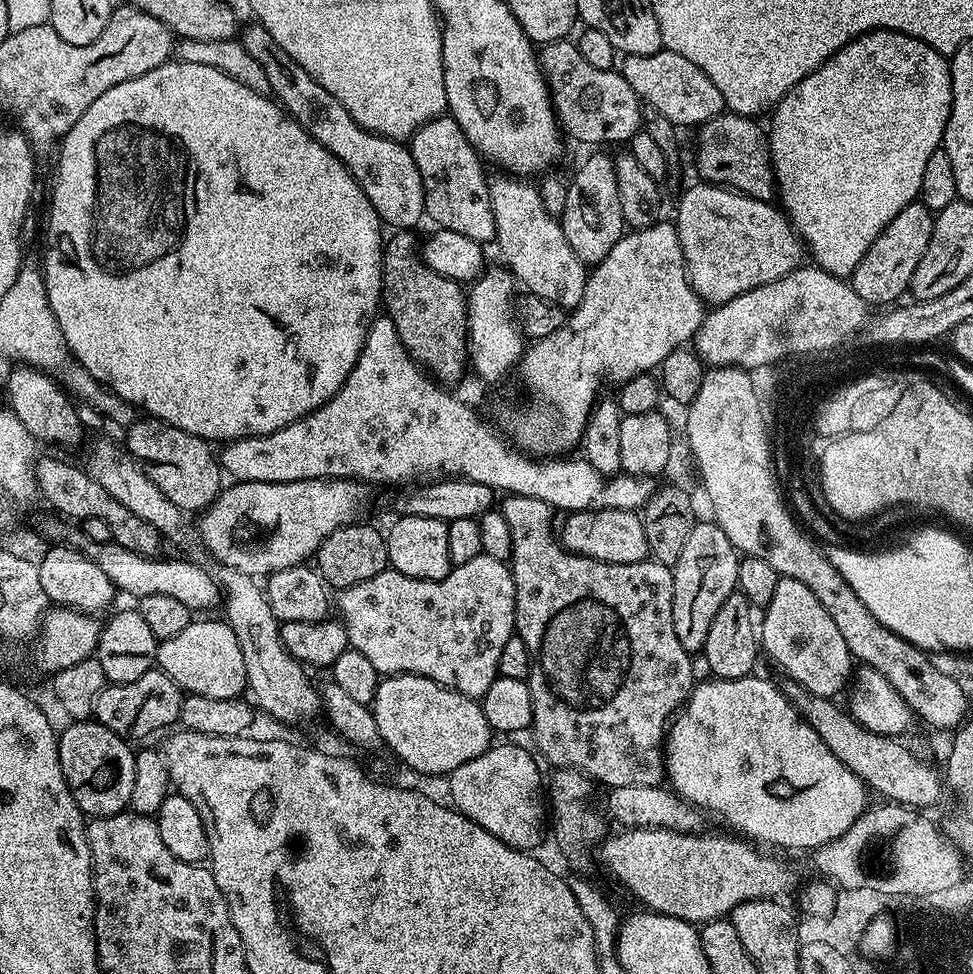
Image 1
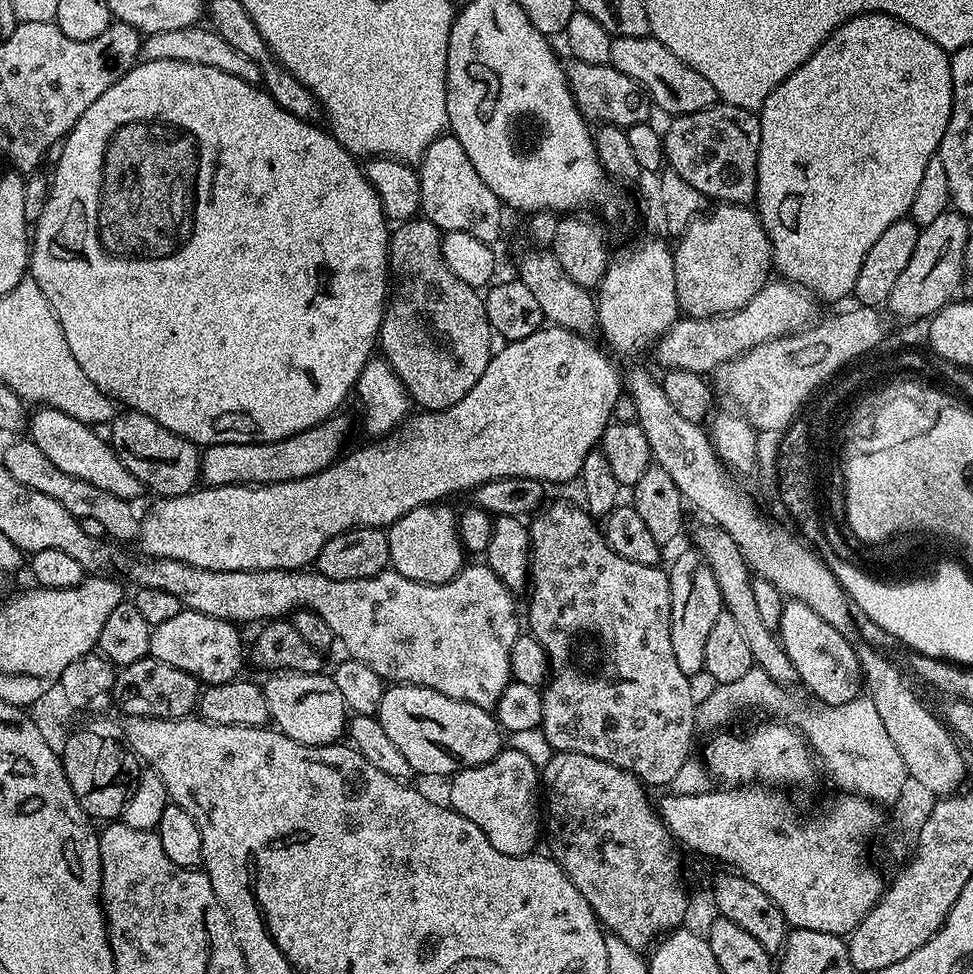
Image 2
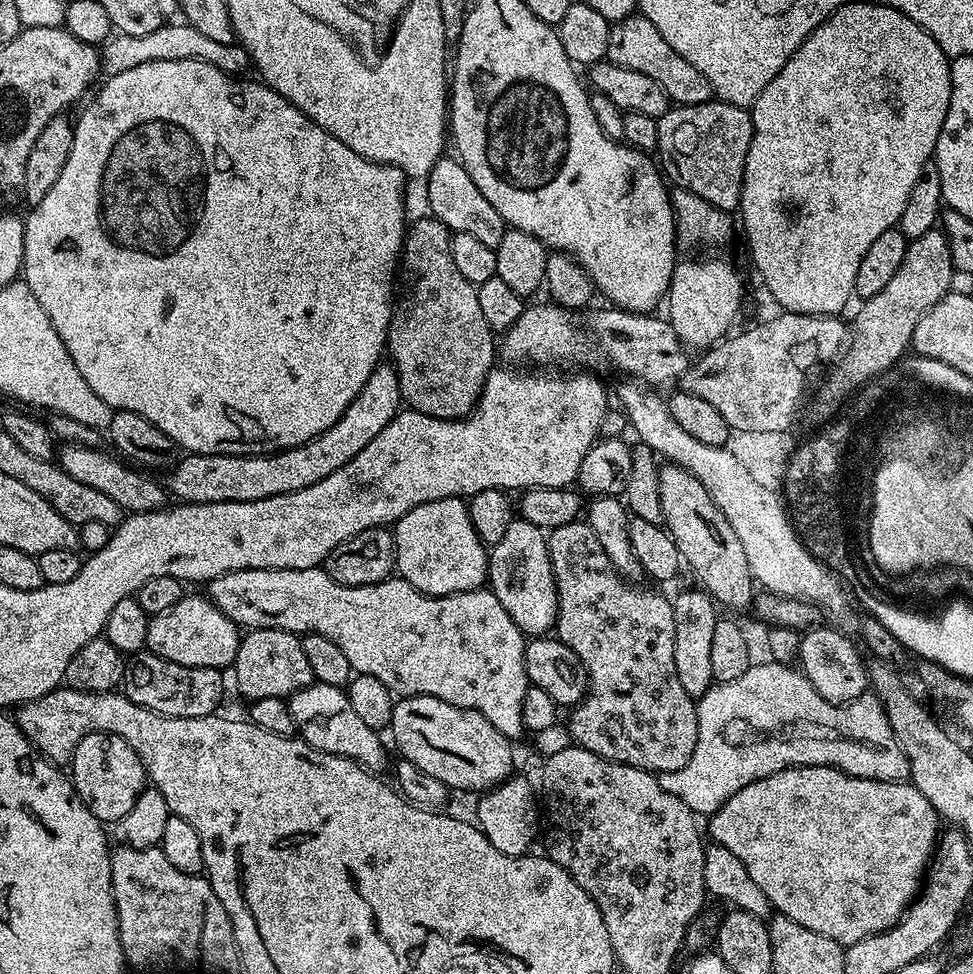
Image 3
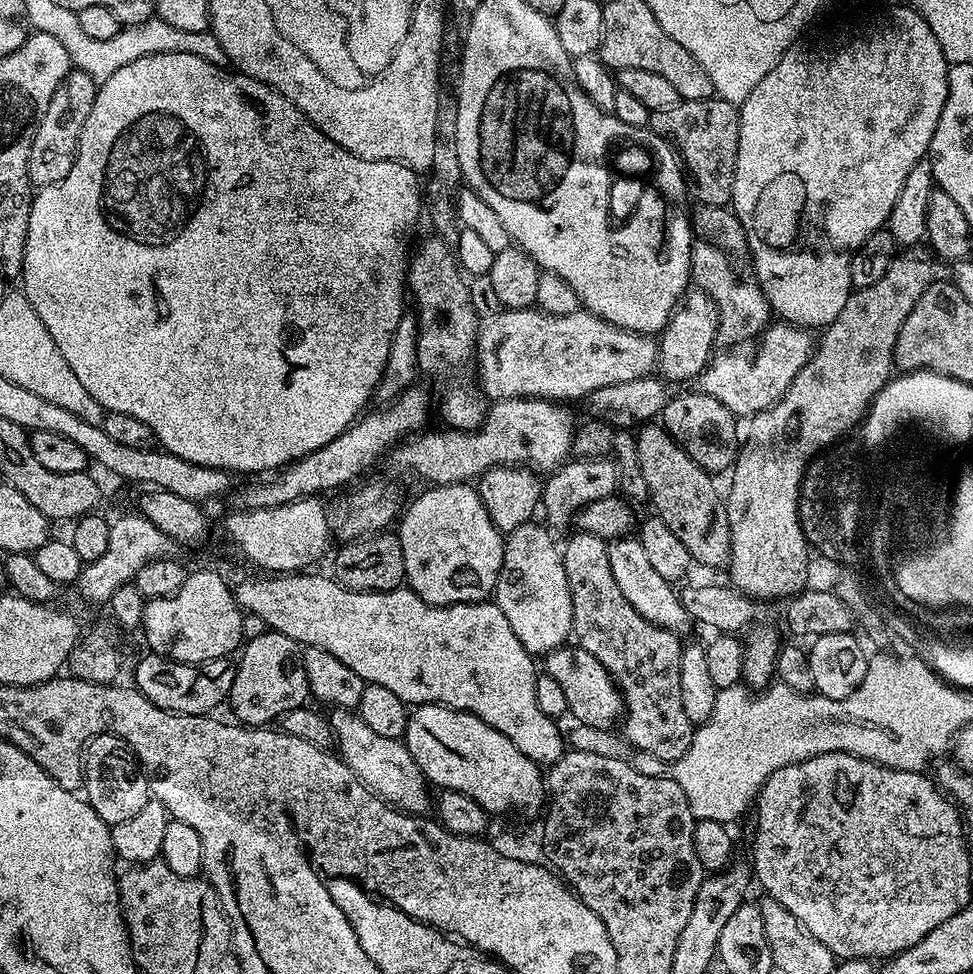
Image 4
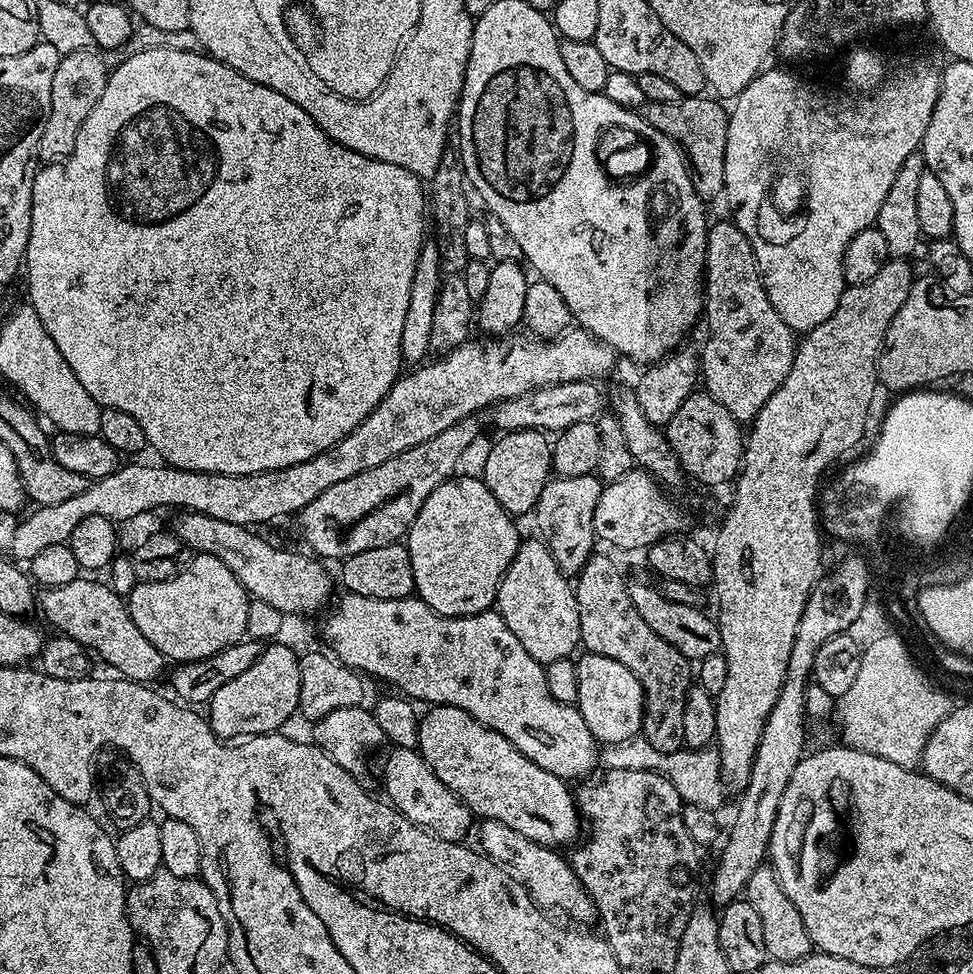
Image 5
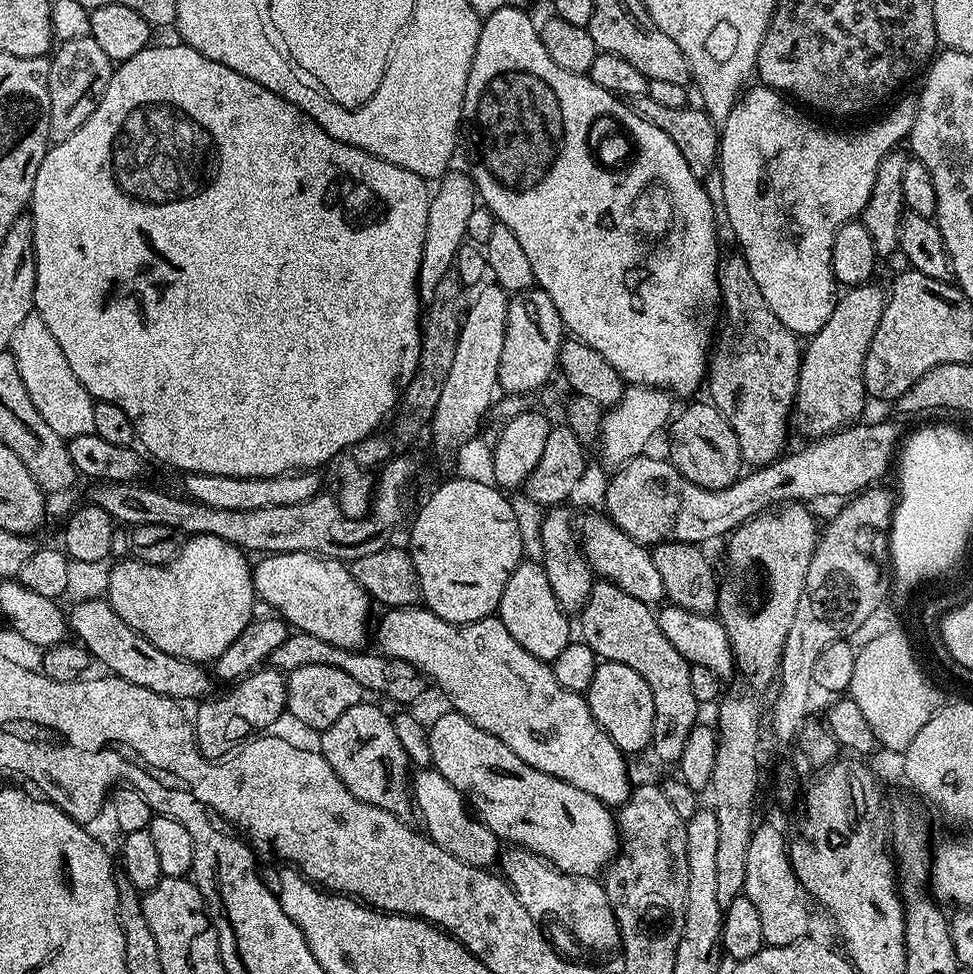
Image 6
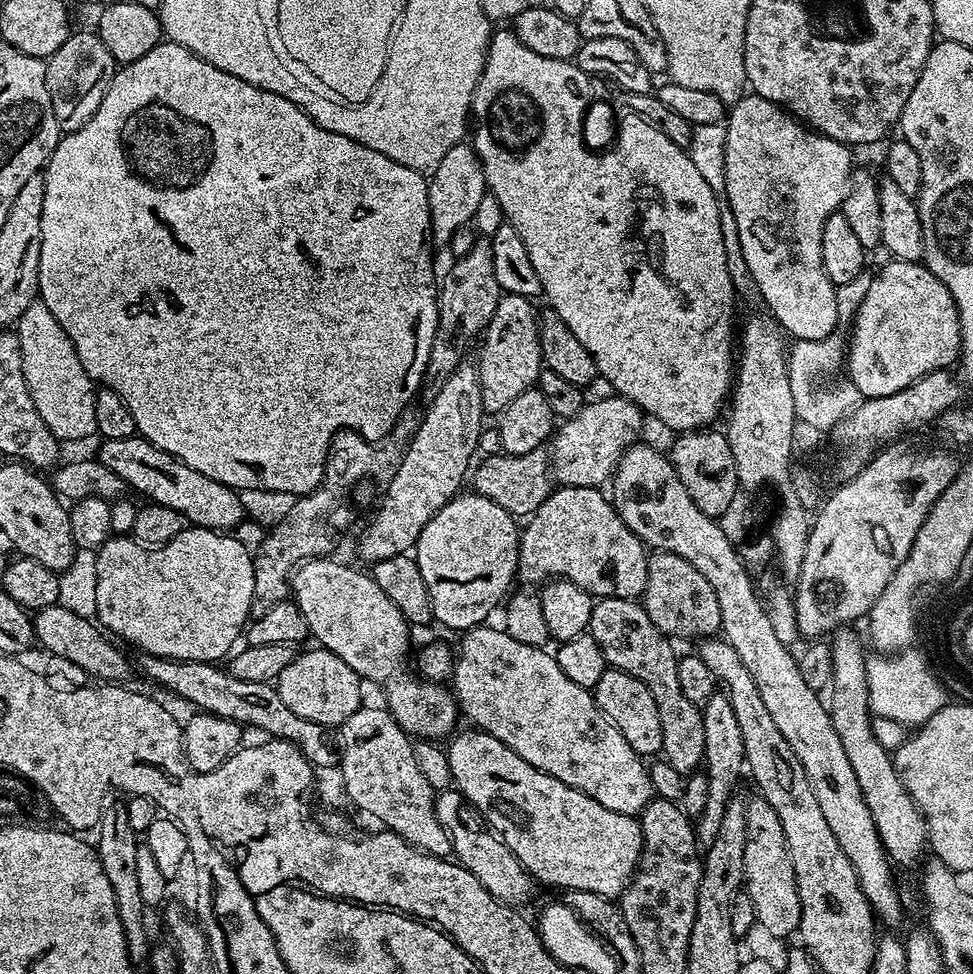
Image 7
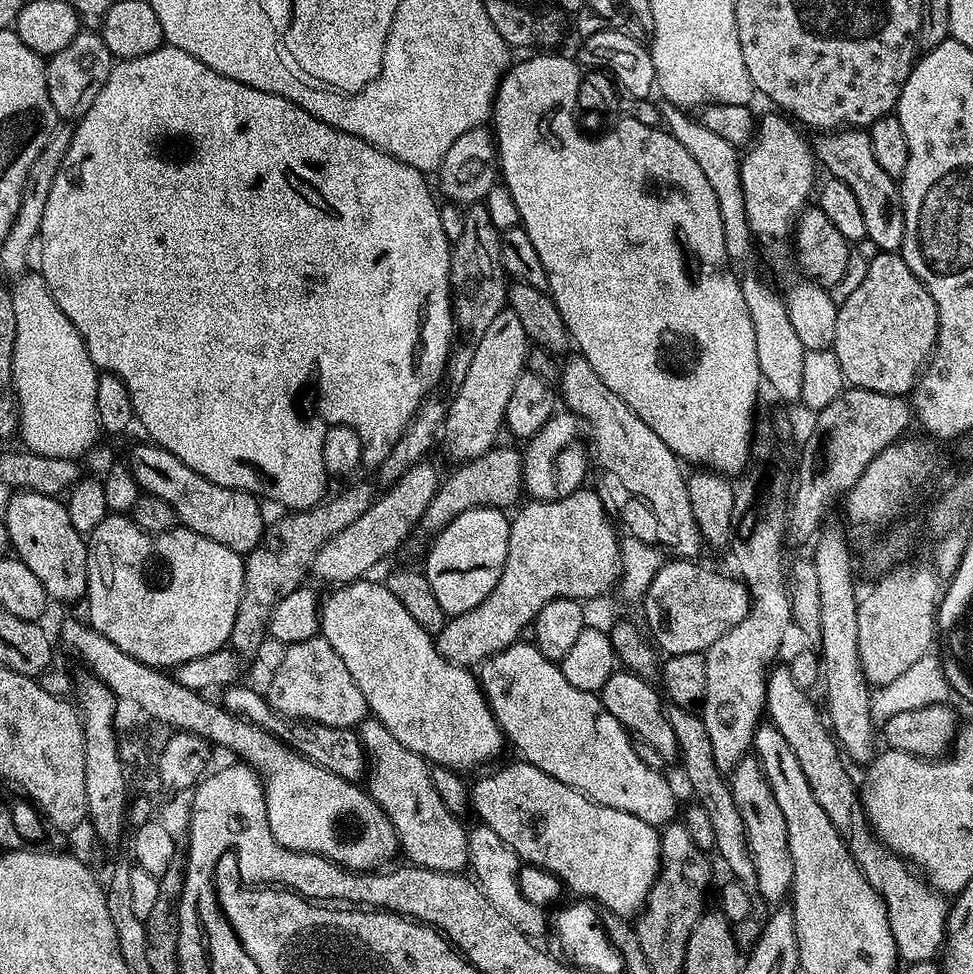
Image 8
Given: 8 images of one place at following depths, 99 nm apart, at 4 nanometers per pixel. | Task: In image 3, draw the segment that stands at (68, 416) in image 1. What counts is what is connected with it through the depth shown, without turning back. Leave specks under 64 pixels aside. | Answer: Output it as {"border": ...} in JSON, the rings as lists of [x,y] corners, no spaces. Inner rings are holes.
{"border":[[[64,442],[58,448],[58,463],[67,476],[85,483],[86,486],[93,487],[94,490],[98,490],[102,494],[106,494],[106,498],[118,502],[118,506],[125,513],[153,512],[165,507],[166,488],[161,481],[159,484],[154,477],[147,476],[144,473],[147,471],[137,470],[131,463],[121,459],[119,455],[113,454],[111,451],[108,451],[109,453],[104,451],[101,447],[87,448],[81,444]]]}

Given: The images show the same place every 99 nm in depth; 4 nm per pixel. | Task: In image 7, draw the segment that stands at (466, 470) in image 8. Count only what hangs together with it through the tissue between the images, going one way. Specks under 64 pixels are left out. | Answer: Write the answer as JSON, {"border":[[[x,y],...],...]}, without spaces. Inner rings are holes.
{"border":[[[536,447],[525,455],[497,453],[484,459],[477,470],[475,467],[472,474],[473,491],[497,502],[498,506],[502,506],[514,517],[526,518],[532,515],[554,490],[549,449]]]}

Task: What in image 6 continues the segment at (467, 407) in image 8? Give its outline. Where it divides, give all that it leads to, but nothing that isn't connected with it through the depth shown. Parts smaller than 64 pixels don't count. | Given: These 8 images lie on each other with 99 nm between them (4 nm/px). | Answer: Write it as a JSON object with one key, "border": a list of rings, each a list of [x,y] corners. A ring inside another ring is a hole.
{"border":[[[533,286],[515,293],[508,301],[506,310],[506,332],[502,338],[502,360],[498,366],[499,391],[510,396],[528,396],[535,388],[540,388],[552,372],[557,371],[560,358],[560,345],[566,339],[566,329],[558,310],[554,310],[554,302],[550,302],[550,294],[546,294],[538,286]]]}

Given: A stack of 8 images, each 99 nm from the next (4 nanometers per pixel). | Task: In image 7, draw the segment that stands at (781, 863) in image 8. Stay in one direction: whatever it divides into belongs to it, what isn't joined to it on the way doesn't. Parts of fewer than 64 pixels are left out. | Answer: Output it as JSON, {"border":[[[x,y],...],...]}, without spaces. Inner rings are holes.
{"border":[[[762,798],[748,800],[746,806],[746,858],[744,859],[743,887],[750,902],[754,902],[757,925],[772,936],[788,936],[797,931],[802,918],[802,906],[798,898],[798,886],[794,866],[786,846],[786,834],[782,834],[782,822],[774,814],[774,806]]]}

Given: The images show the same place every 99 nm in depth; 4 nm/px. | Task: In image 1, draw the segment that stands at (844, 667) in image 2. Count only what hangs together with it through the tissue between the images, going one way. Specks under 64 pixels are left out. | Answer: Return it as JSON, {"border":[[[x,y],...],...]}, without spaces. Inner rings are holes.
{"border":[[[782,578],[774,590],[774,598],[770,598],[767,608],[763,609],[761,619],[758,624],[758,640],[768,651],[768,656],[784,671],[783,675],[789,680],[798,682],[806,690],[810,690],[819,696],[829,698],[839,697],[839,692],[843,693],[849,687],[850,681],[854,675],[854,661],[850,650],[846,646],[846,641],[834,626],[834,621],[830,619],[830,614],[822,610],[822,602],[810,594],[810,589],[802,586],[802,582]]]}

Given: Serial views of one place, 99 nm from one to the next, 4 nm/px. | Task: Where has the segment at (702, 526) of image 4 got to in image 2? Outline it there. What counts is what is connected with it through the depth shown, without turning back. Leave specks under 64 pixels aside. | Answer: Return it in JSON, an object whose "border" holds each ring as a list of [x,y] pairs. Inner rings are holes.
{"border":[[[719,530],[711,531],[698,533],[694,548],[704,556],[704,561],[710,566],[710,570],[714,570],[714,578],[718,578],[718,588],[724,599],[724,611],[734,614],[738,626],[742,626],[742,634],[746,634],[746,642],[750,646],[753,665],[761,668],[771,680],[778,682],[783,688],[799,689],[801,687],[800,675],[798,670],[794,670],[794,662],[790,662],[783,644],[780,643],[779,635],[765,626],[758,615],[758,605],[752,589],[754,576],[744,560],[744,555],[738,550],[730,534]]]}

